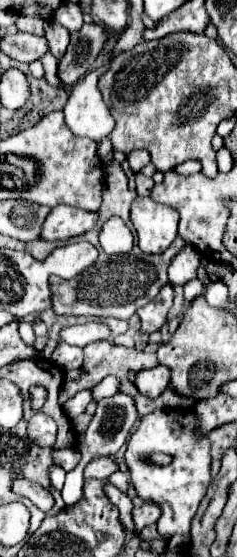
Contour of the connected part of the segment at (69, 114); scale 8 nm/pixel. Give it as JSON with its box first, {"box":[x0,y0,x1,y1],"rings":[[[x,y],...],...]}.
{"box":[63,61,113,141],"rings":[[[109,61],[85,75],[79,83],[73,85],[67,105],[63,107],[65,123],[77,137],[89,137],[93,141],[101,141],[109,137],[113,131],[113,117],[109,115],[107,105],[101,99],[101,93],[97,89],[97,77],[105,73],[109,67]]]}

